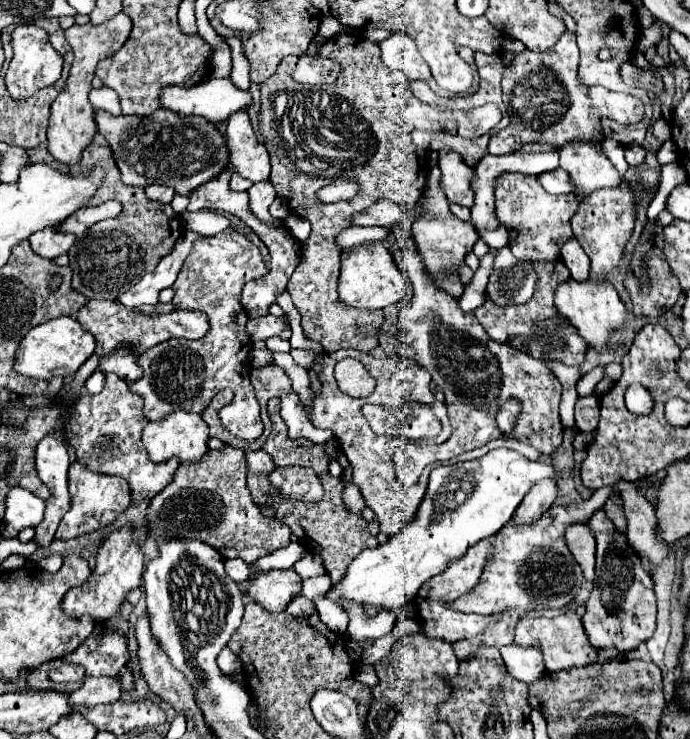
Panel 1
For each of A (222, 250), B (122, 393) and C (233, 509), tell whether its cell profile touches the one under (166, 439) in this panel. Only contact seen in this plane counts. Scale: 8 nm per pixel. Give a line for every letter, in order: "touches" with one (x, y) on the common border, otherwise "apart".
A: touches (173, 411)
B: touches (148, 452)
C: touches (195, 461)

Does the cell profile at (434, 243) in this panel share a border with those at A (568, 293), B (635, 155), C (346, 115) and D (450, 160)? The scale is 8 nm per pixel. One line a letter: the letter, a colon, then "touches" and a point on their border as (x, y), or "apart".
A: apart
B: apart
C: touches (426, 181)
D: touches (440, 186)

